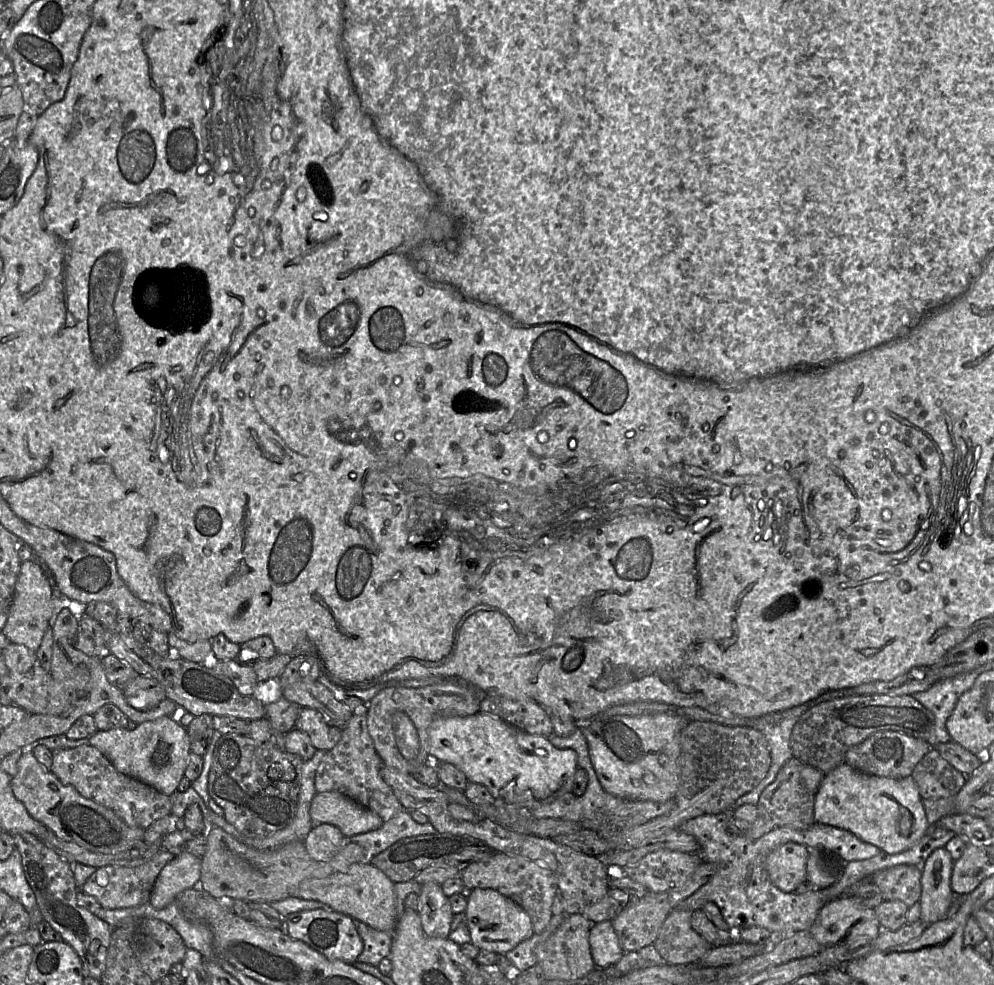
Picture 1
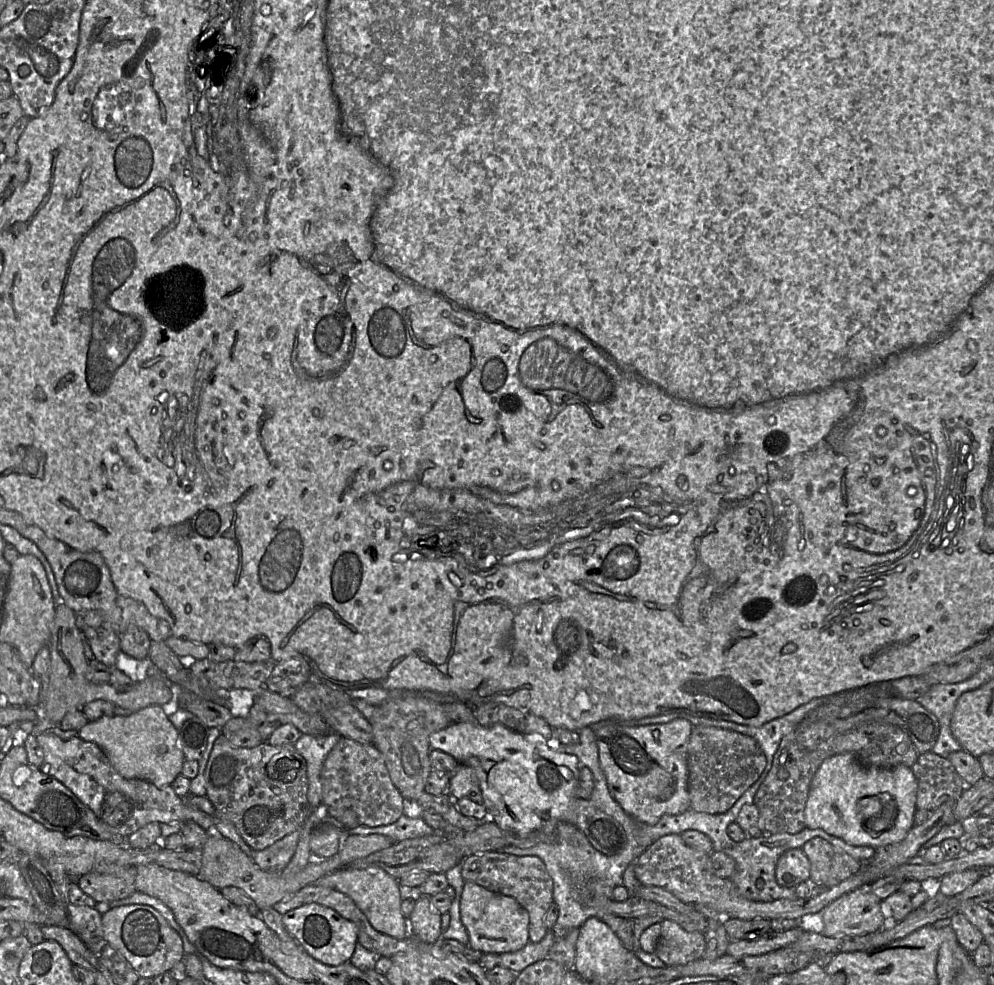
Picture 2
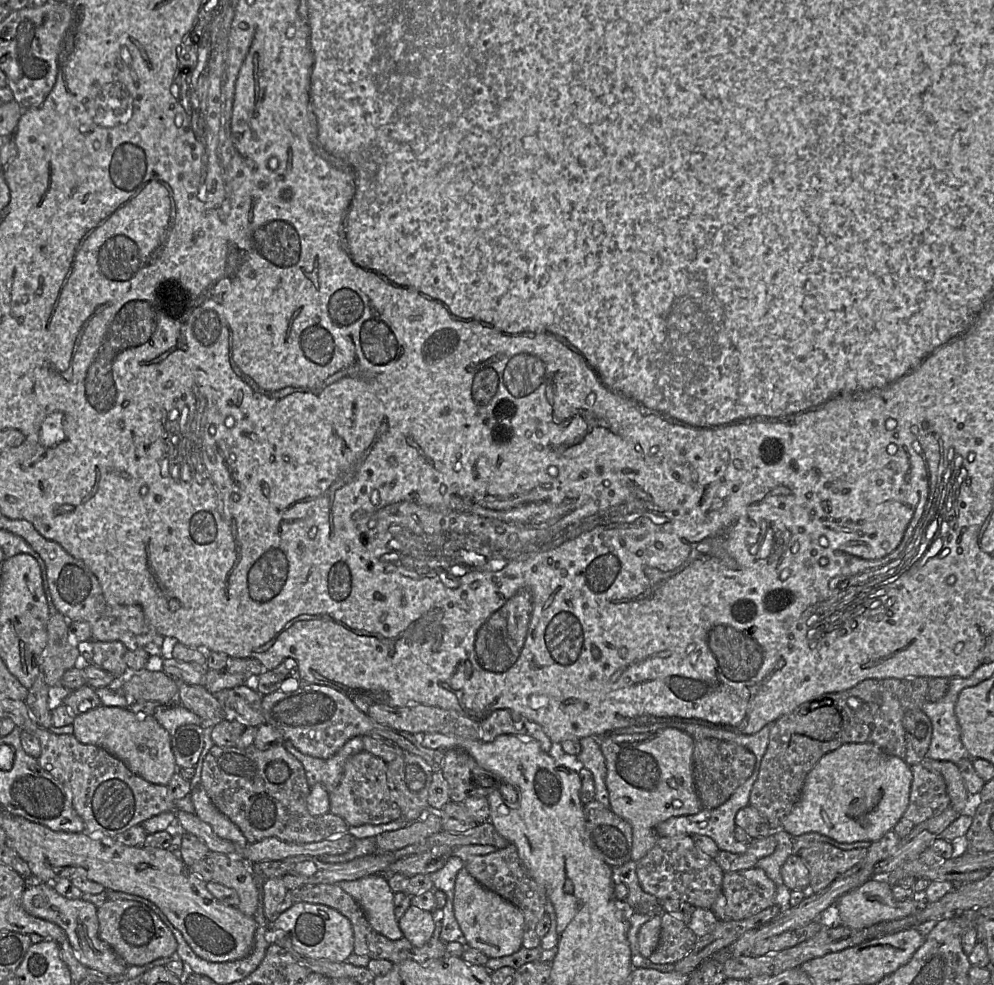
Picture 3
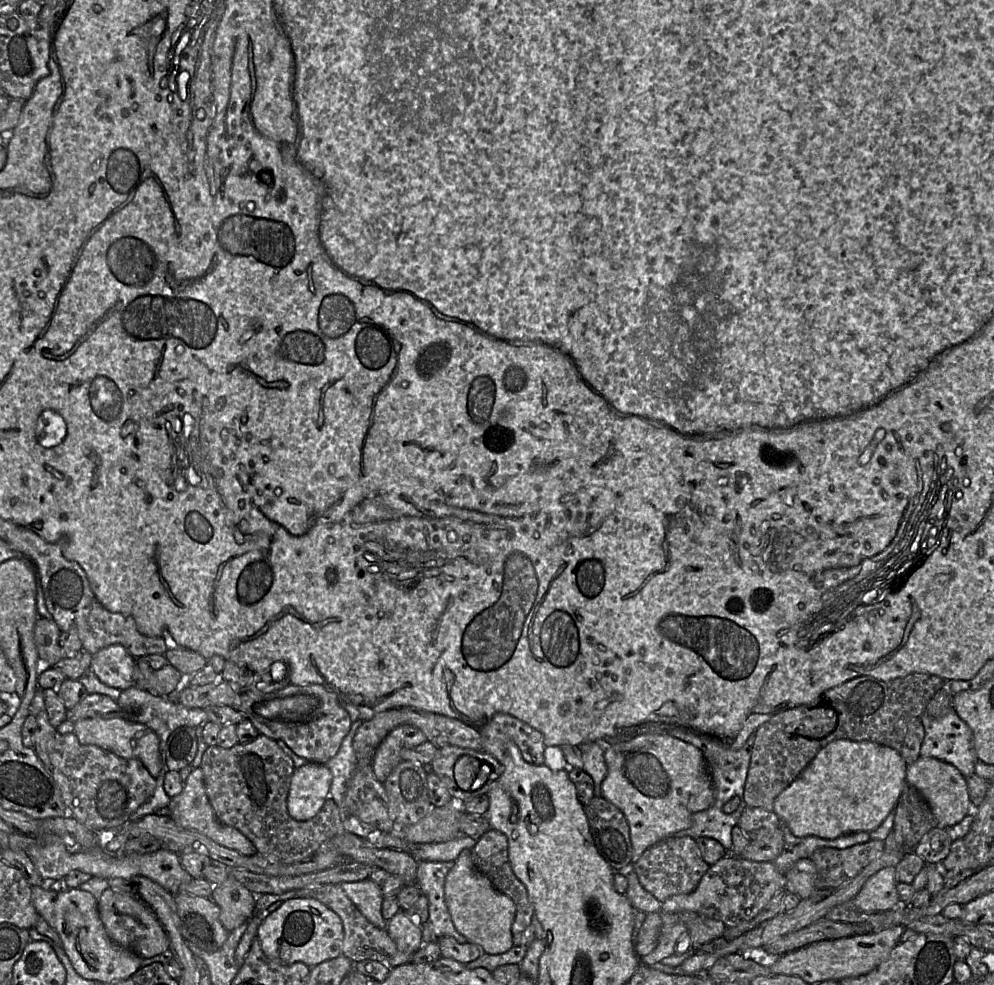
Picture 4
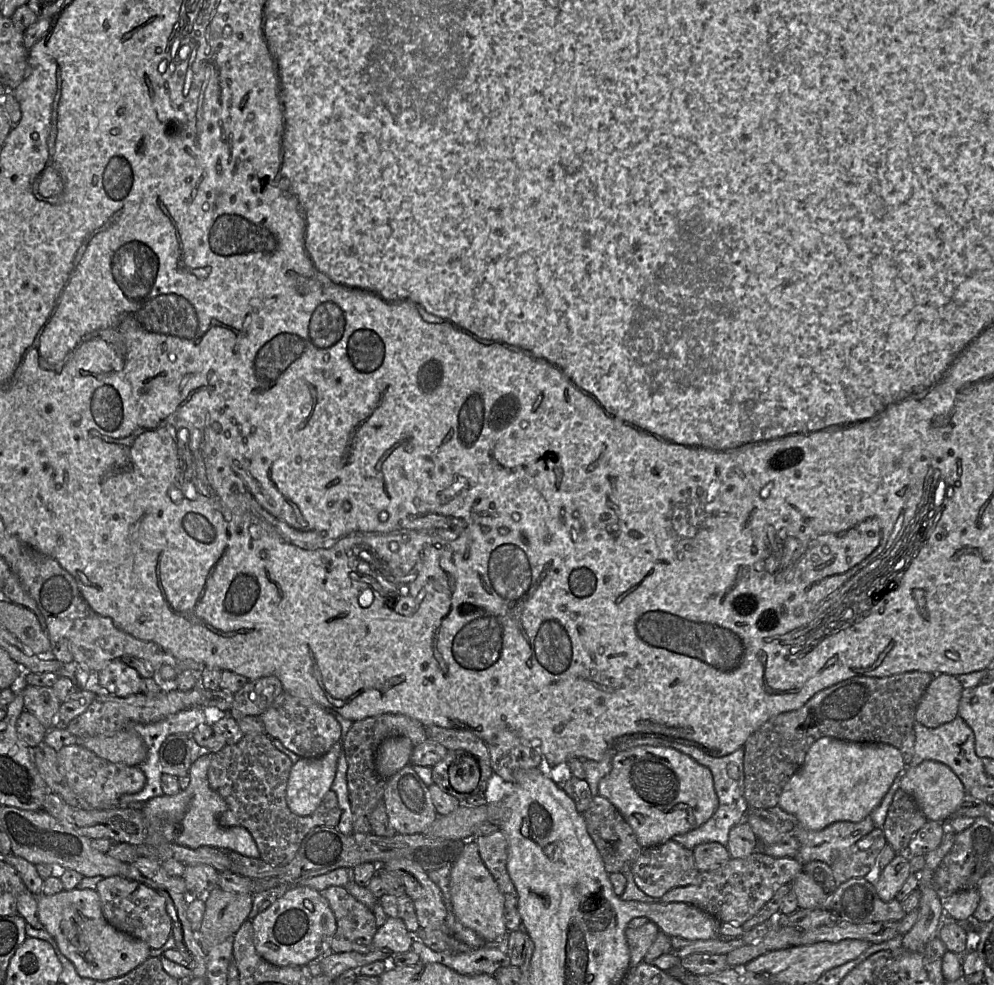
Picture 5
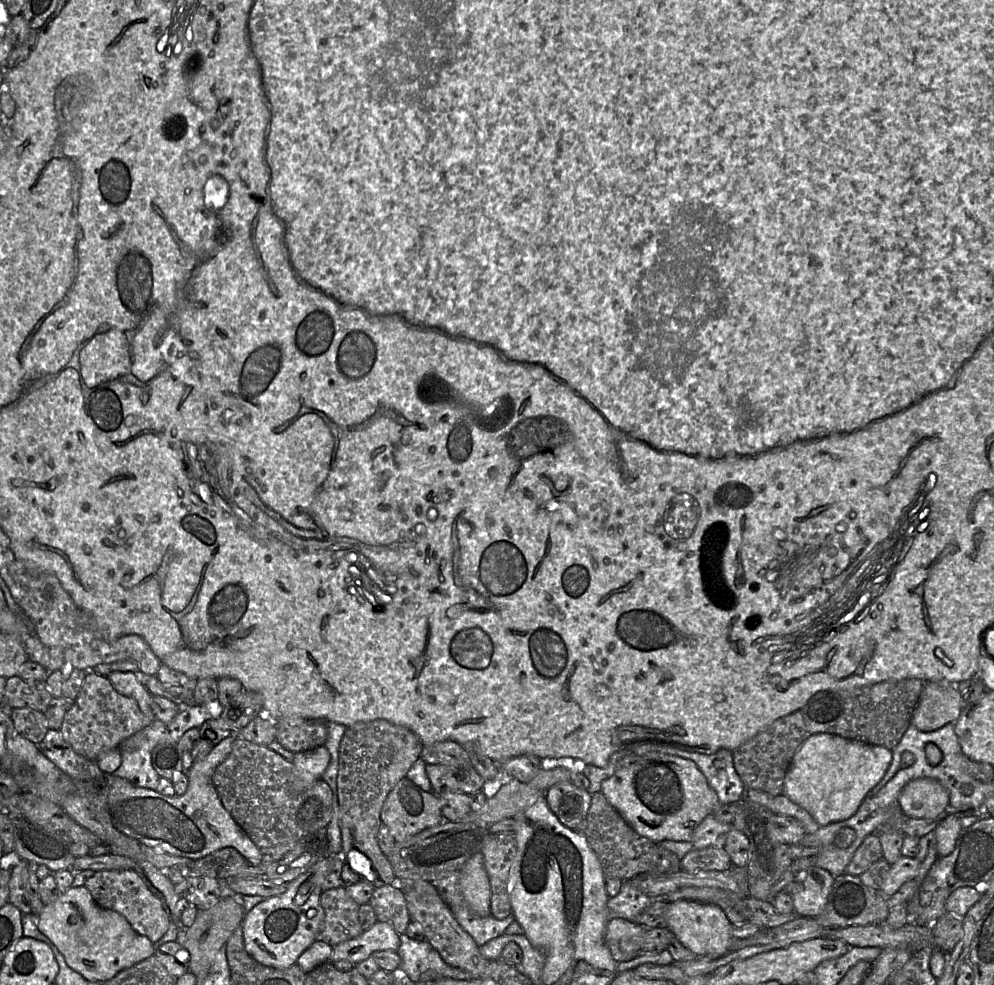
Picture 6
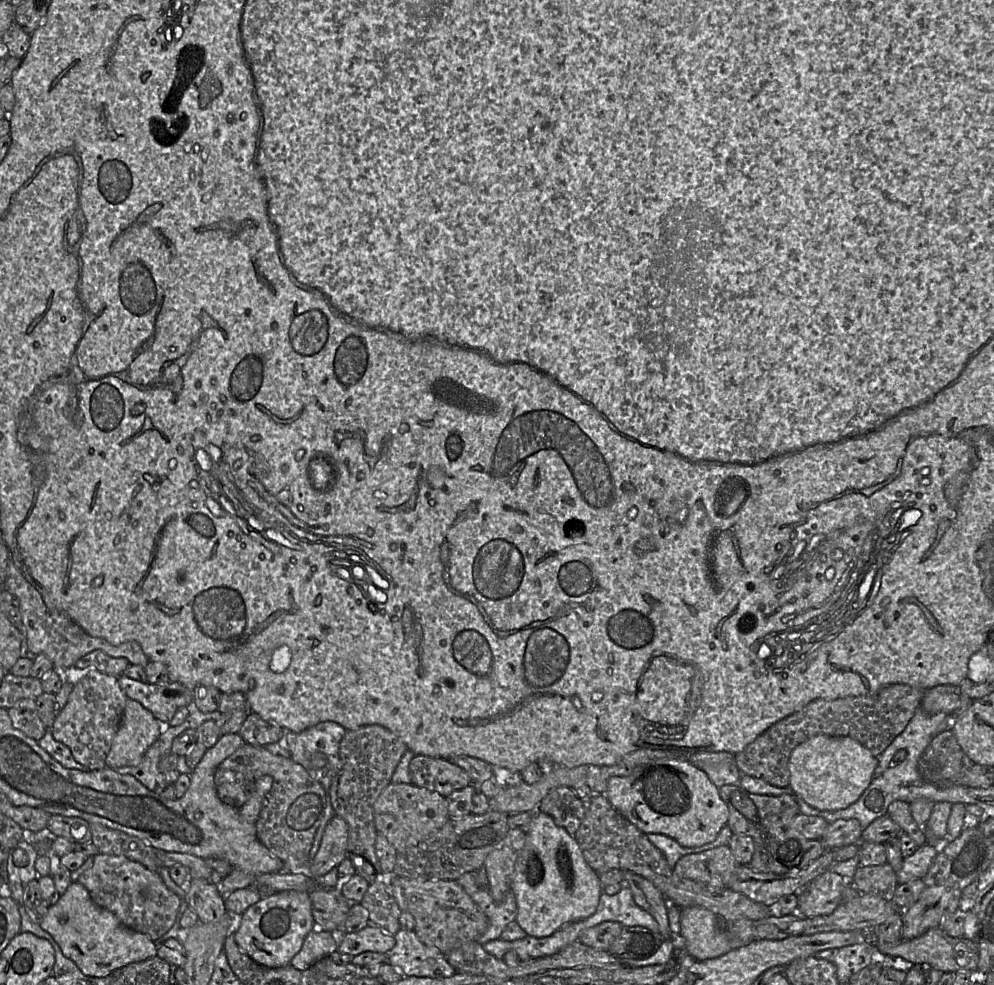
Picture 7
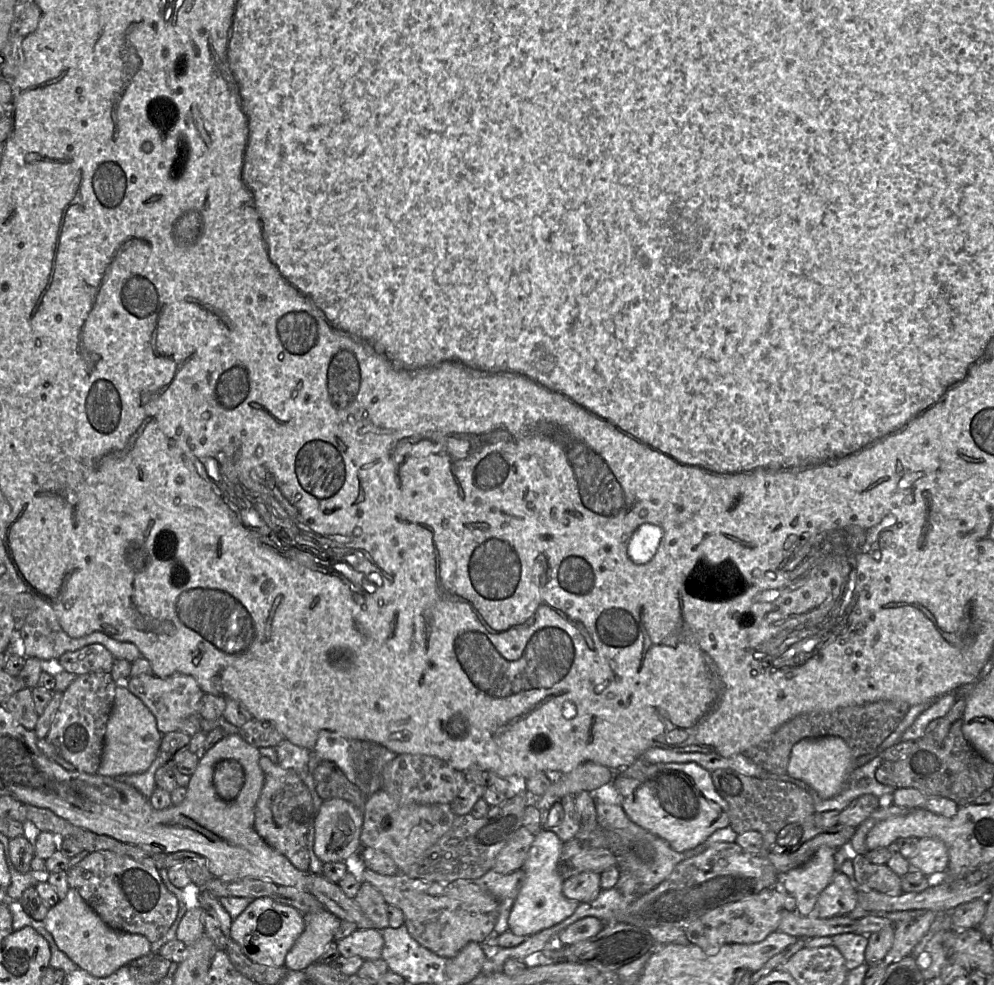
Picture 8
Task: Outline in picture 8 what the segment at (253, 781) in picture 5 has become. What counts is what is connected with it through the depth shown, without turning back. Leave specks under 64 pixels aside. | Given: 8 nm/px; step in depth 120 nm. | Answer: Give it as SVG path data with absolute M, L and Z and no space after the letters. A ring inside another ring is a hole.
M261 756L259 765L264 773L264 784L255 806L254 829L295 868L307 872L310 865L307 836L317 812L311 792L295 771L282 768L270 758ZM233 759L221 761L215 766L213 784L217 794L226 801L233 800L239 794L244 783L244 771L241 764Z

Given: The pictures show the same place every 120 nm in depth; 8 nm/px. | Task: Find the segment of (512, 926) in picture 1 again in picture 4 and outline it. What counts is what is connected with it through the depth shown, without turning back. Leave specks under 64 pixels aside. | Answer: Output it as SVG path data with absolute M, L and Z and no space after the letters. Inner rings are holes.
M472 850L461 851L454 866L445 879L445 901L456 930L465 936L468 942L477 944L484 953L496 955L507 952L513 944L512 924L515 918L516 906L511 898L499 892L474 865Z

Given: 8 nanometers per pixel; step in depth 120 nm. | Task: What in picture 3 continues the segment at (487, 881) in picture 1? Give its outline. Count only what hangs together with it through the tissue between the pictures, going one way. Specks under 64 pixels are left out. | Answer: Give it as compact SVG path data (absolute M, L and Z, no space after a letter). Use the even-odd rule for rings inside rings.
M509 843L505 848L497 849L490 854L473 856L464 863L464 867L482 886L510 901L522 911L524 915L522 946L527 949L540 947L541 938L536 933L536 926L545 914L548 899L544 887L530 876L515 845Z

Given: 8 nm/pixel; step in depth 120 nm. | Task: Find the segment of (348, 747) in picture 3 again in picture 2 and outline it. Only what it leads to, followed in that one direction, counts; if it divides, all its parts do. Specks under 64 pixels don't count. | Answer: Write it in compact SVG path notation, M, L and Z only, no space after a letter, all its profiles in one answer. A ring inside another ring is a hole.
M330 732L324 736L312 736L302 734L293 745L294 749L300 753L307 767L308 777L308 801L316 810L322 801L321 770L329 752L337 744L341 736L335 732Z

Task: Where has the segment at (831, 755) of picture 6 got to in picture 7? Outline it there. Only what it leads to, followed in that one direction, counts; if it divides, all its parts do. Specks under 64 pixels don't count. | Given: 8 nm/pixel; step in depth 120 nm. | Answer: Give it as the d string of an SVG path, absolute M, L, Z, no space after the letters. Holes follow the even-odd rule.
M818 734L796 746L789 758L790 784L795 794L818 810L836 811L855 803L874 777L878 757L848 736Z

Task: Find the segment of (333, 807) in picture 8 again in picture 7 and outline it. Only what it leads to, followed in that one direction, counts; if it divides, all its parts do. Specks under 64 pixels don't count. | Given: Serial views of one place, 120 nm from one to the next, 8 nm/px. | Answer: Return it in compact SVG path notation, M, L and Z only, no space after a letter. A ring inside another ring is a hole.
M334 815L325 827L318 852L309 863L309 876L316 880L337 867L349 856L347 844L347 824Z

